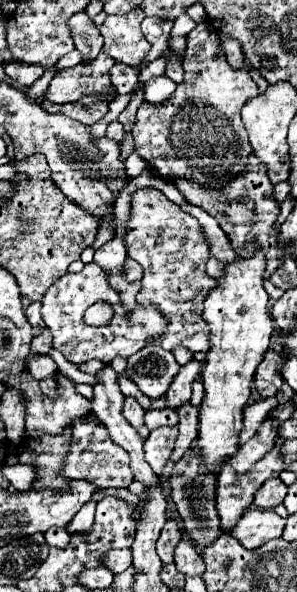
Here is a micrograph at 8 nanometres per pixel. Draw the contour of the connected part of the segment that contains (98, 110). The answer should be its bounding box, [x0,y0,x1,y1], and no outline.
[41,97,109,125]

